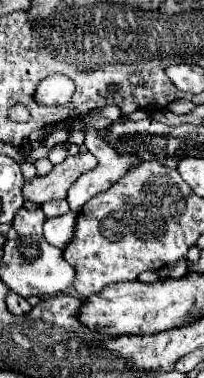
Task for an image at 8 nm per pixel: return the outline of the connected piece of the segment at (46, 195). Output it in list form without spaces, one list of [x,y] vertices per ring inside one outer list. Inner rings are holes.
[[[87,151],[79,153],[75,157],[67,157],[63,163],[55,165],[51,173],[47,175],[35,175],[31,179],[25,179],[23,183],[23,195],[25,201],[33,203],[45,203],[53,199],[65,199],[69,187],[75,183],[75,179],[93,169],[97,165],[97,159]]]

